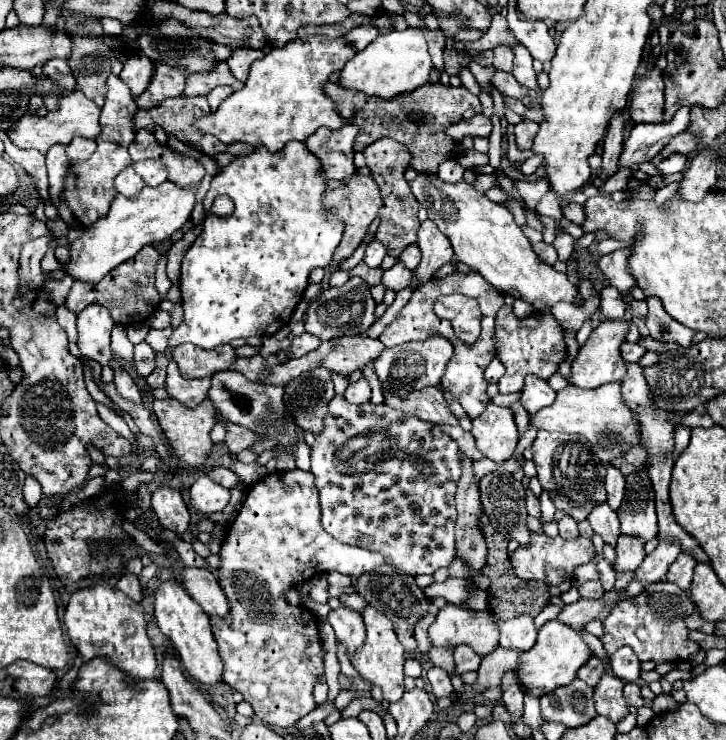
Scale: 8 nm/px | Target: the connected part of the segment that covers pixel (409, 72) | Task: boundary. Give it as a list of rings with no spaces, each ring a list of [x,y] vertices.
[[[409,26],[403,32],[397,32],[397,30],[383,32],[365,50],[357,52],[355,58],[351,58],[341,70],[339,84],[345,88],[361,90],[369,96],[381,96],[389,100],[397,94],[411,92],[417,86],[427,84],[431,70],[433,70],[433,60],[431,60],[431,54],[427,52],[425,34],[421,28]]]

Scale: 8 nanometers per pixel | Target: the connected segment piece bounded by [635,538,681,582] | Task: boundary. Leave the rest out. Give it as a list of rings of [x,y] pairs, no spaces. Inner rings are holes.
[[[665,538],[659,540],[657,548],[651,554],[647,554],[645,560],[641,562],[635,576],[643,582],[657,582],[675,562],[679,552],[681,552],[681,544],[677,540],[665,540]]]

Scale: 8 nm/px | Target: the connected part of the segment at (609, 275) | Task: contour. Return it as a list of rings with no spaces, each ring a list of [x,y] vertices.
[[[615,250],[611,254],[605,254],[601,256],[599,260],[599,270],[603,272],[605,280],[615,286],[621,294],[627,294],[633,286],[635,286],[635,280],[631,278],[629,270],[627,270],[627,258],[629,258],[629,250]]]

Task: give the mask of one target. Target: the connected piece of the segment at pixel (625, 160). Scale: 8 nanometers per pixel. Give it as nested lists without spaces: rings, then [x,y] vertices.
[[[681,106],[669,122],[661,124],[635,124],[625,140],[623,152],[617,160],[617,168],[631,168],[633,164],[651,162],[667,142],[689,128],[691,106]]]

